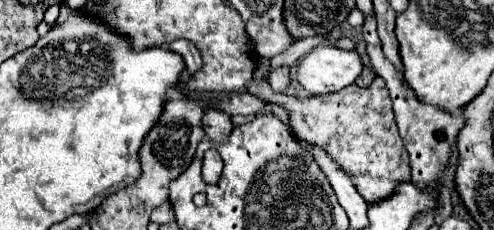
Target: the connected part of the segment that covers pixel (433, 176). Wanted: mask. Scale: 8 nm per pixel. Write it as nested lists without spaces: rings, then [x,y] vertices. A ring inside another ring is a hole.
[[[365,18],[363,36],[365,36],[365,42],[367,42],[367,52],[369,52],[371,64],[377,72],[377,76],[381,76],[387,82],[387,88],[389,88],[389,94],[391,94],[391,100],[393,100],[395,118],[397,118],[397,124],[399,124],[399,134],[401,134],[401,138],[405,142],[405,148],[411,156],[411,180],[419,186],[437,188],[437,178],[439,178],[439,174],[445,168],[447,158],[449,158],[449,146],[457,140],[457,134],[463,128],[463,116],[419,104],[415,94],[409,92],[407,88],[403,88],[403,76],[383,56],[379,36],[377,36],[375,18]]]

